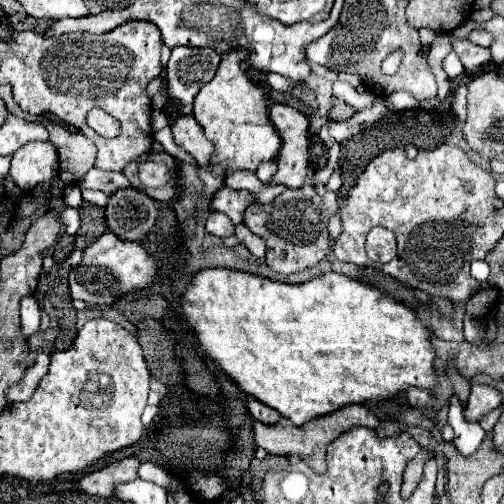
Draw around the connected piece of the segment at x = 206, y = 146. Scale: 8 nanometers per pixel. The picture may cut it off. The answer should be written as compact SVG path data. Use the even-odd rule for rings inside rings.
M179 116L173 122L173 140L181 150L191 154L199 166L205 166L213 154L213 144L205 138L193 116Z

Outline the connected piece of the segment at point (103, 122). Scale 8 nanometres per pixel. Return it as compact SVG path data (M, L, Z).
M93 108L89 114L87 114L87 124L101 136L105 138L113 138L117 132L119 132L119 126L117 126L117 120L113 120L105 110L97 110Z

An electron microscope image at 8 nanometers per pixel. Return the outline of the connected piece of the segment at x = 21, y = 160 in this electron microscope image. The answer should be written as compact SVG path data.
M49 140L25 144L15 152L9 174L23 190L31 190L39 184L51 182L59 174L57 148L53 148Z

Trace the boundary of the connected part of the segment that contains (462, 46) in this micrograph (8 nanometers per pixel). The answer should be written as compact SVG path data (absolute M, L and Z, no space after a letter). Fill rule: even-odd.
M449 34L449 36L451 36L451 46L453 46L453 50L455 50L457 56L461 58L461 62L463 62L463 66L465 66L467 72L471 72L471 70L475 70L475 68L479 68L479 66L483 66L483 64L487 64L487 62L493 60L489 48L471 44L471 42L467 42L467 40L457 40L453 34Z

